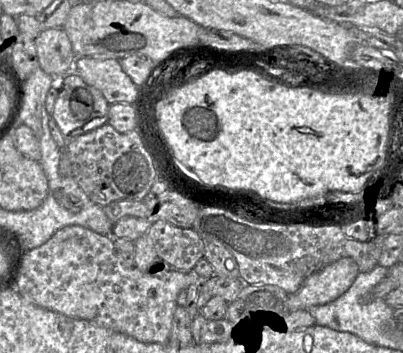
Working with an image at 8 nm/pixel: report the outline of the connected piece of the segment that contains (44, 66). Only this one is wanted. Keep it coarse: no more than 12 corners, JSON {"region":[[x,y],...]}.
{"region":[[63,28],[35,38],[39,67],[54,78],[77,57]]}

